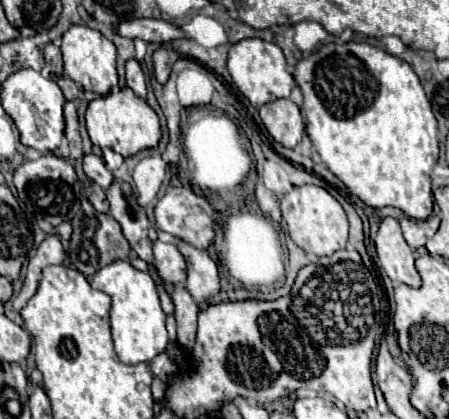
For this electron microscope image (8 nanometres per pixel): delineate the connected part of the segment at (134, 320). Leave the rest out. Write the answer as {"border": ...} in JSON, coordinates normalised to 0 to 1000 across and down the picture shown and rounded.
{"border":[[[267,621],[223,640],[205,659],[200,678],[209,692],[236,697],[249,711],[249,740],[245,740],[249,811],[258,845],[276,869],[312,869],[312,864],[334,869],[352,845],[370,835],[374,821],[370,749],[361,745],[347,678],[325,649],[312,649],[290,625]]]}

